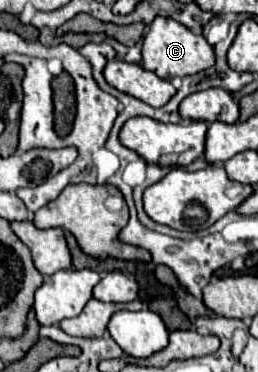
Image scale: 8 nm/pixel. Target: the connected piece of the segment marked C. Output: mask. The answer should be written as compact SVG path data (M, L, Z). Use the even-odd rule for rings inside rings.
M155 16L155 20L147 26L141 54L143 54L143 60L141 60L143 70L157 74L163 80L197 74L215 64L213 48L207 44L207 40L201 34L193 34L183 24L175 22L173 18L163 18L163 16Z

